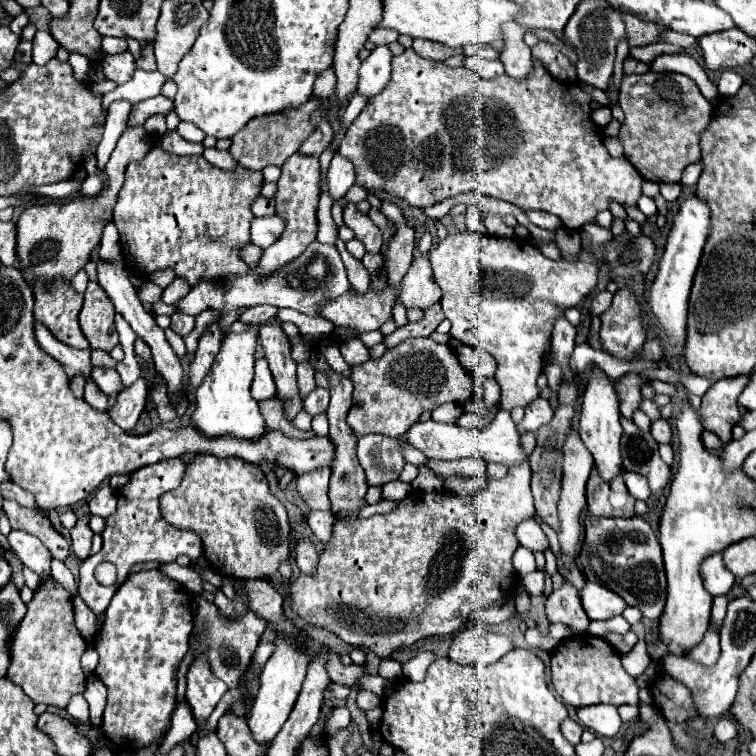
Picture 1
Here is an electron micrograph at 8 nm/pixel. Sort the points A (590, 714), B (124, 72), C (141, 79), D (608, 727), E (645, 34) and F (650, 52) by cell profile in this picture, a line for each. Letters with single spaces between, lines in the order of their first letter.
A D
B
C
E
F

